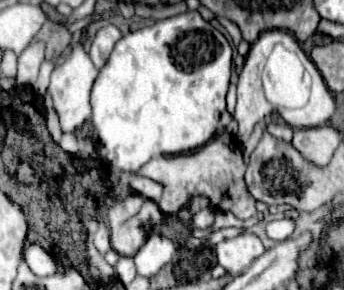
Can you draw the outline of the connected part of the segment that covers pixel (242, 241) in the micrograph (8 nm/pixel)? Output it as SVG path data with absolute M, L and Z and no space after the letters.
M238 235L234 239L224 239L216 245L218 263L228 273L242 273L252 265L254 259L264 255L264 245L256 235Z

